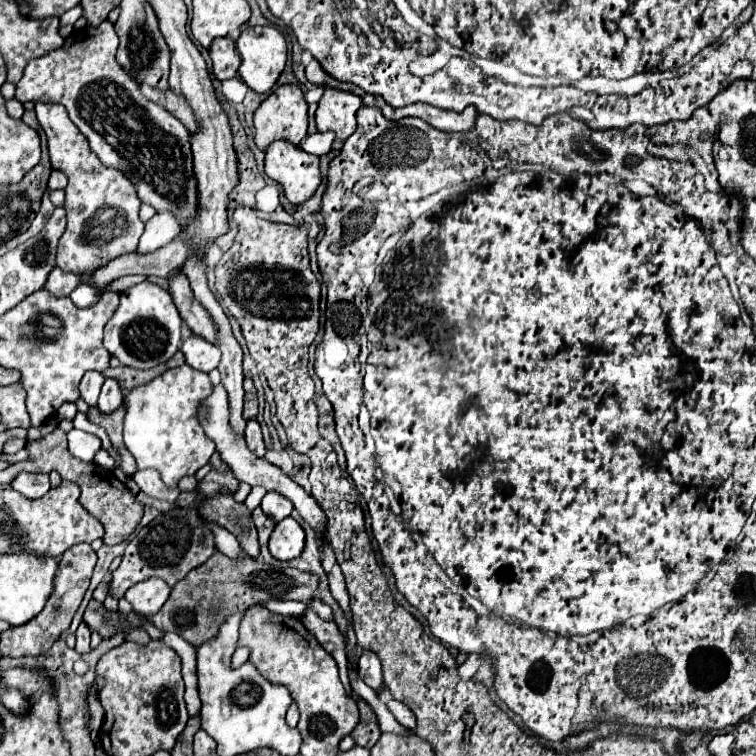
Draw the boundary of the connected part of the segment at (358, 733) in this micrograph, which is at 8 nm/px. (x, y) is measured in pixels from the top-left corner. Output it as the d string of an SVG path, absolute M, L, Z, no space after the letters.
M359 700L359 712L361 712L361 718L359 718L359 724L355 726L355 730L349 734L357 744L365 746L365 748L373 748L375 742L379 740L381 732L379 732L379 724L377 724L377 716L375 712L369 708L367 702Z

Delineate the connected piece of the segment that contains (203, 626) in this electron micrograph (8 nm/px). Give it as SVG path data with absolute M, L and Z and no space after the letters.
M215 552L203 566L191 570L183 582L175 584L165 606L149 616L149 620L167 632L175 632L185 638L189 644L199 648L203 642L209 642L219 634L219 626L227 616L247 610L251 604L269 602L269 600L303 600L309 602L315 598L317 576L309 572L299 572L293 568L273 568L259 558L243 554L239 558L229 558L223 552Z

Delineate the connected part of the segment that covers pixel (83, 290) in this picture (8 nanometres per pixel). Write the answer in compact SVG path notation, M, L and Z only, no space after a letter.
M79 284L79 288L75 288L75 290L71 292L69 298L75 302L75 306L79 306L79 308L87 308L87 306L93 306L95 302L99 302L101 292L99 292L99 288L95 288L95 286Z

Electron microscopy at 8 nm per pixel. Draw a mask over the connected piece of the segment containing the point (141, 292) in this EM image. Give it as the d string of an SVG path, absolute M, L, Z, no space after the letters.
M141 282L121 292L121 304L105 326L103 344L123 366L145 370L157 364L165 364L179 350L181 338L183 320L177 312L177 306L173 304L171 294L157 284Z

